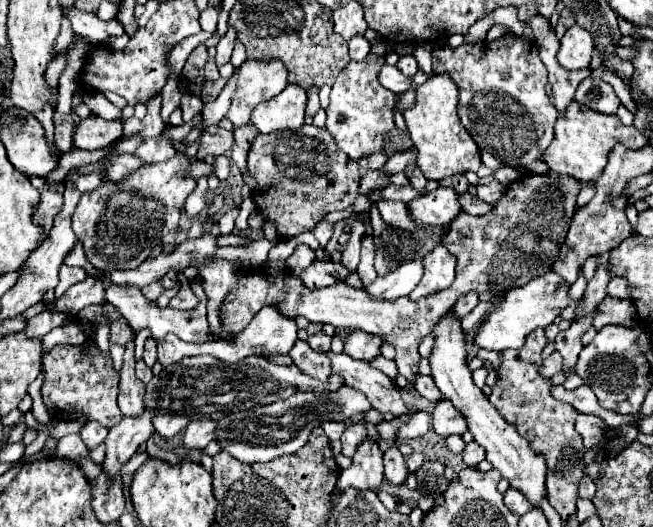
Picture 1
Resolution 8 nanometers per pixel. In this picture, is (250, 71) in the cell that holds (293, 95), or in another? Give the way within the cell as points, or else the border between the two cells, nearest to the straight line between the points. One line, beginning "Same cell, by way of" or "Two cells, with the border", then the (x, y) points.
Two cells, with the border (250, 123), (252, 110), (255, 110), (256, 106), (259, 106), (262, 102), (267, 102), (280, 94), (289, 83)

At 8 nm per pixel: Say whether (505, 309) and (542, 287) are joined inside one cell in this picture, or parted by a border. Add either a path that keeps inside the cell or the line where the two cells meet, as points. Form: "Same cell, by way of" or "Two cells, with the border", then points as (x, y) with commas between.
Same cell, by way of (527, 305)

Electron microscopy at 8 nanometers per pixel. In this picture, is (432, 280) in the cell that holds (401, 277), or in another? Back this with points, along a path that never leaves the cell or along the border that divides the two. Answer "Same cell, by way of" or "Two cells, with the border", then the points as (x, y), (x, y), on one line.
Two cells, with the border (409, 296), (410, 292), (412, 292), (412, 290), (420, 283), (420, 280), (424, 275), (423, 259)

